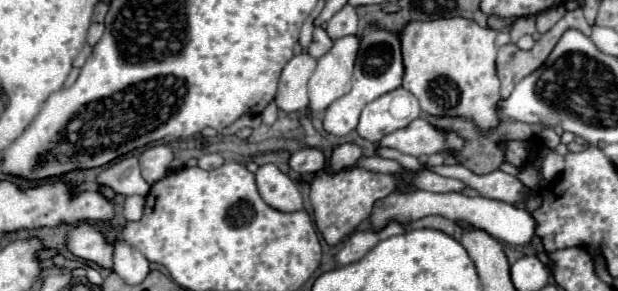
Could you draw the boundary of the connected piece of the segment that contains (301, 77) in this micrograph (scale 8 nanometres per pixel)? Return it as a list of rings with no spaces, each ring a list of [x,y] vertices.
[[[309,53],[295,55],[285,67],[279,77],[279,91],[275,97],[275,103],[285,113],[303,111],[309,105],[307,97],[307,81],[313,75],[313,69],[317,67],[317,61],[309,57]]]

